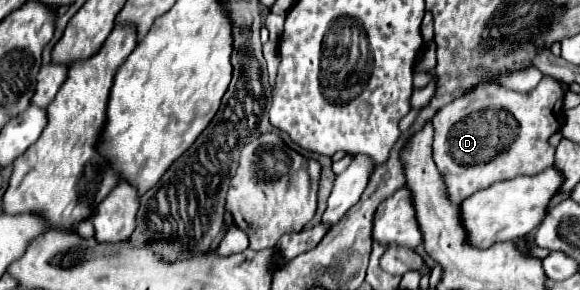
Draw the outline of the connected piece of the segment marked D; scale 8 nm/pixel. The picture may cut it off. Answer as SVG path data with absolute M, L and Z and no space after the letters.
M543 77L531 93L517 93L493 83L479 83L473 89L459 95L457 99L453 99L449 105L441 107L433 117L433 159L437 163L439 173L443 175L449 201L459 205L465 197L497 181L513 179L519 175L537 175L549 169L555 161L555 147L549 143L549 139L561 129L563 121L563 91L559 83L551 77Z

